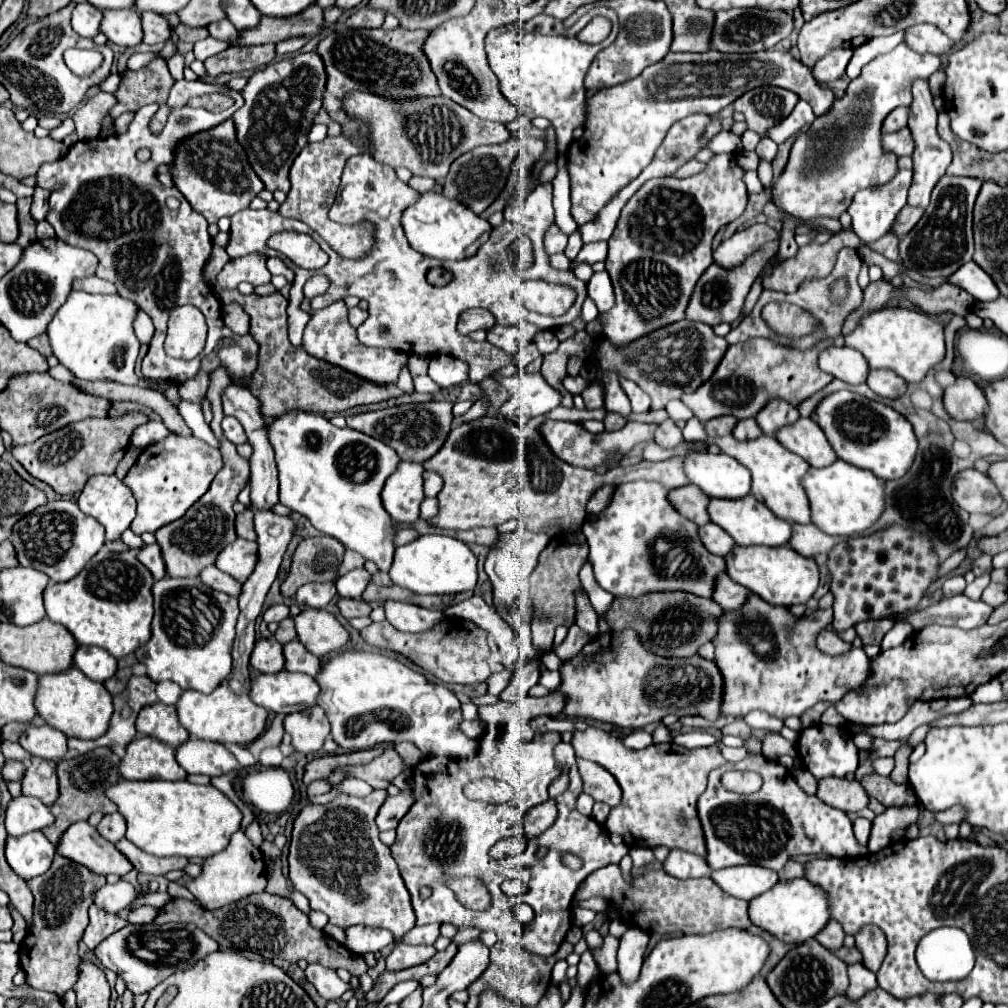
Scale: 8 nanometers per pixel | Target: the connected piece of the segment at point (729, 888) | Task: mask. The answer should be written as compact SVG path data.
M731 866L723 870L713 870L711 878L731 896L751 900L773 888L777 884L777 872L759 866Z

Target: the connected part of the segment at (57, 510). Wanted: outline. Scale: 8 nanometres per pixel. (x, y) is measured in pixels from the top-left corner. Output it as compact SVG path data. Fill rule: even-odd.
M59 498L55 502L43 504L43 508L35 508L31 516L23 516L23 520L11 528L11 544L15 546L19 564L45 572L53 582L67 582L75 578L99 552L103 542L103 524L83 514L77 502L67 498Z

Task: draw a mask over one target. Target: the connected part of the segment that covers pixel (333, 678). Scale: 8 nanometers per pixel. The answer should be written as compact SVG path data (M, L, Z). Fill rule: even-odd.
M347 650L331 660L321 664L319 676L315 676L315 682L319 684L321 692L317 698L317 704L325 710L329 722L331 722L331 734L333 740L347 752L353 750L367 750L375 748L379 744L399 744L399 742L413 742L425 756L469 756L475 750L475 740L467 738L459 732L461 724L461 710L459 700L451 690L447 690L443 684L429 682L421 672L415 672L401 664L399 660L379 654L379 652L359 652L359 650Z

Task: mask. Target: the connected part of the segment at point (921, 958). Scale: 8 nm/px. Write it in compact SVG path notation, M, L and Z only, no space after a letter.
M935 928L917 946L919 970L933 982L957 982L975 964L969 936L959 928Z

